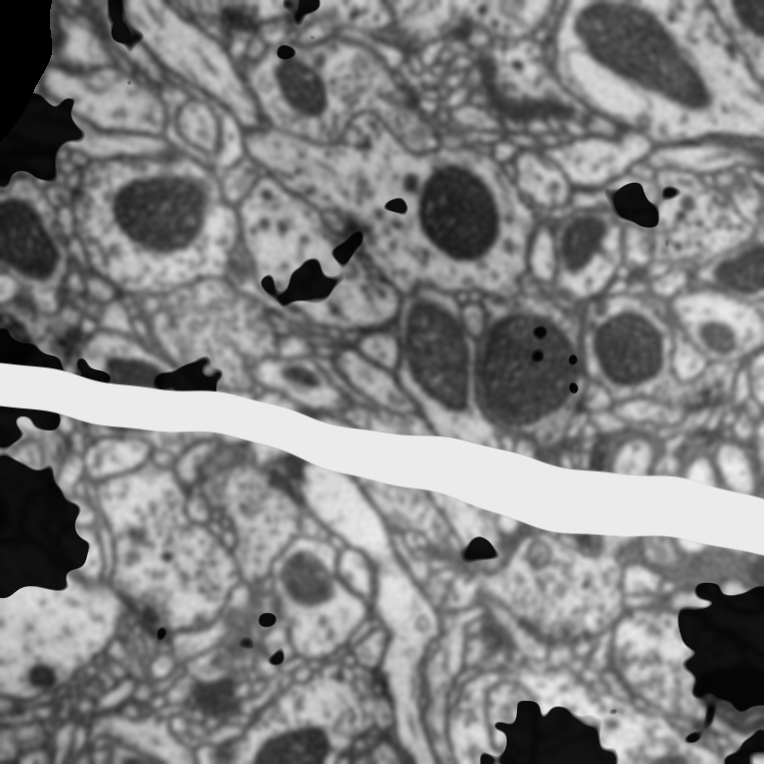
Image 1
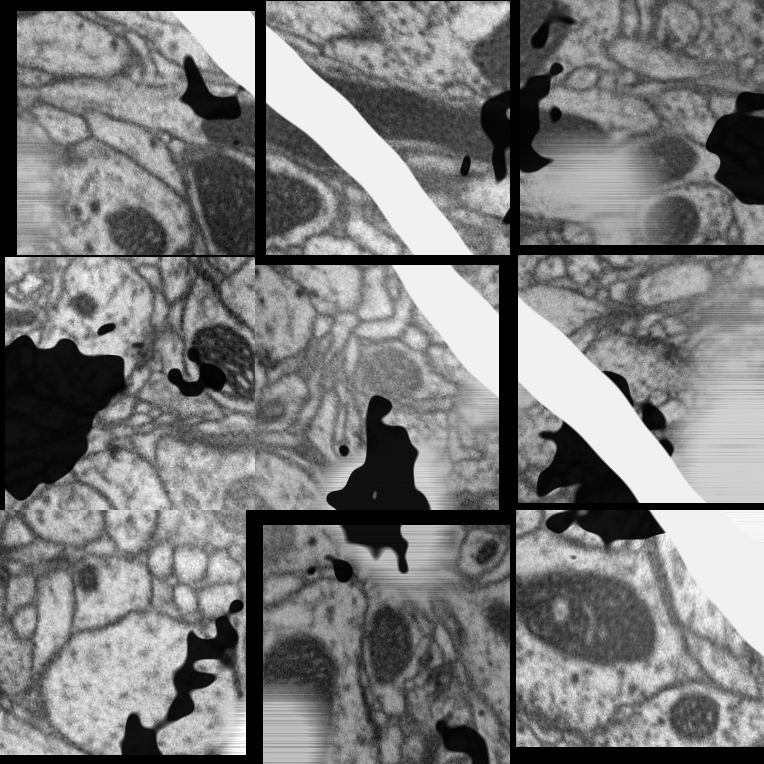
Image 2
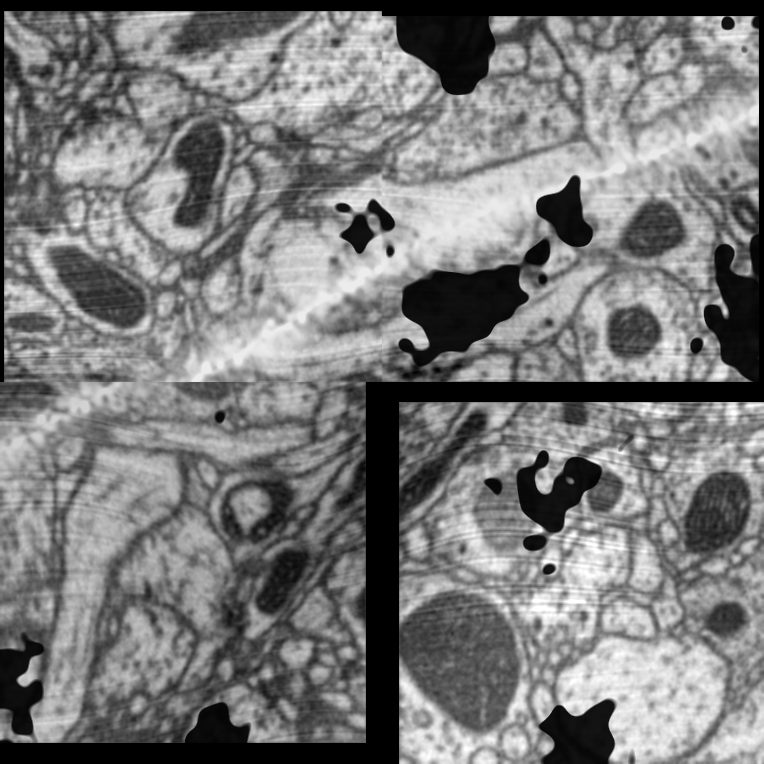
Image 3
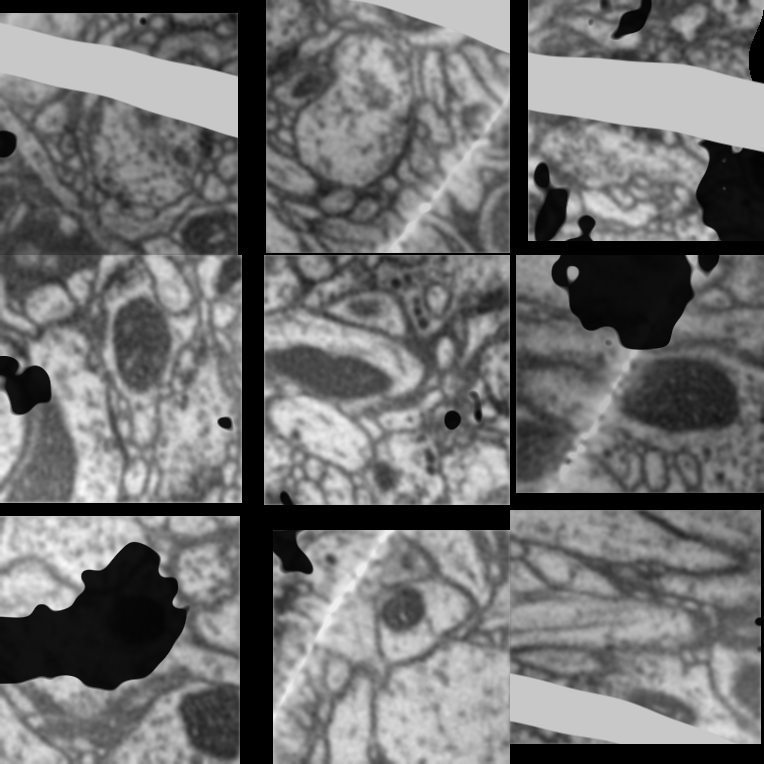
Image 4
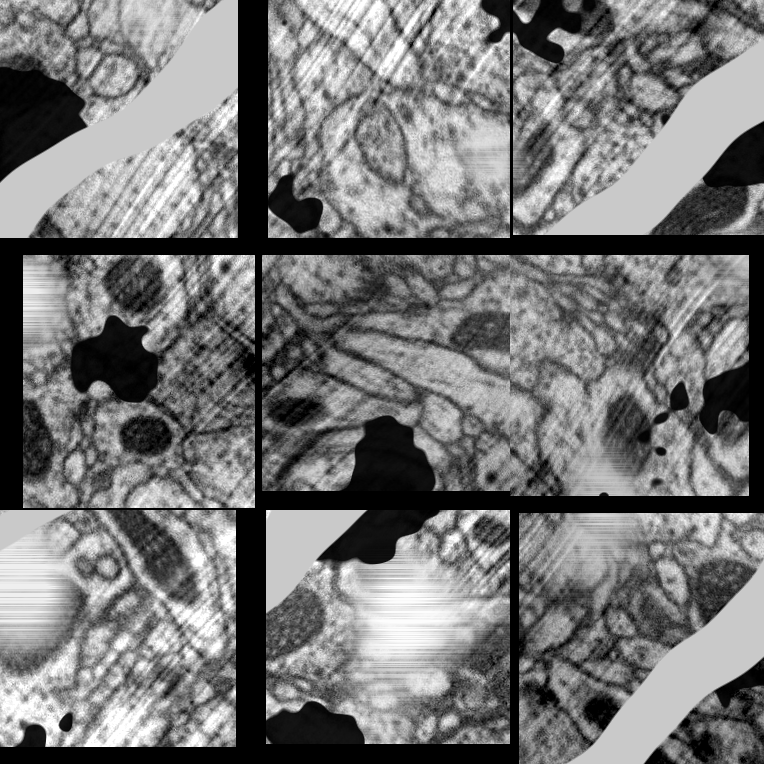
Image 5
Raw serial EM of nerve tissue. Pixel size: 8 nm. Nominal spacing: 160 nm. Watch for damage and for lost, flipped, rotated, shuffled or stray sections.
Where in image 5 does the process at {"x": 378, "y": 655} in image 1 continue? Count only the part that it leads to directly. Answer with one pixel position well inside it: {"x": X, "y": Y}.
{"x": 164, "y": 638}

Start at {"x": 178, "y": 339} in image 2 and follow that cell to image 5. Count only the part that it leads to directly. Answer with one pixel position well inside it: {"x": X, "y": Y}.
{"x": 443, "y": 420}

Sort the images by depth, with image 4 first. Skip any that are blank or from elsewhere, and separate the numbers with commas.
4, 2, 3, 5, 1

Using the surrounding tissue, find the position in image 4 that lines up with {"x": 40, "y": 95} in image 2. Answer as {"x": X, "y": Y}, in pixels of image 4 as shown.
{"x": 540, "y": 570}

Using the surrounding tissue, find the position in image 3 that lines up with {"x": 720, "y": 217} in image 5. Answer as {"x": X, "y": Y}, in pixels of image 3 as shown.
{"x": 56, "y": 265}

